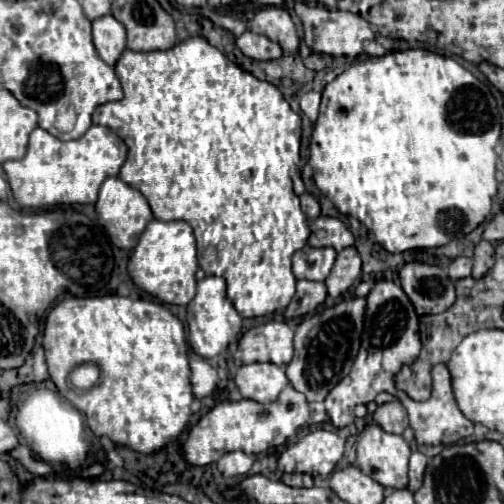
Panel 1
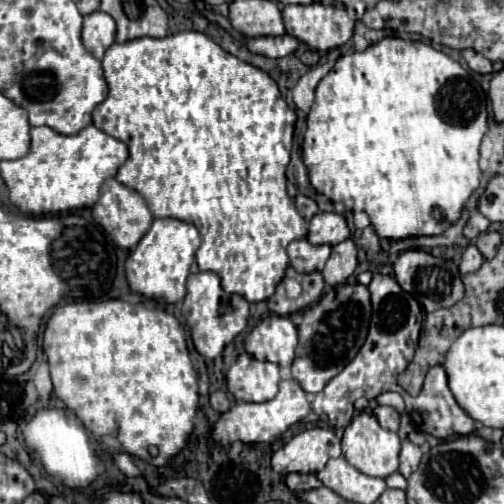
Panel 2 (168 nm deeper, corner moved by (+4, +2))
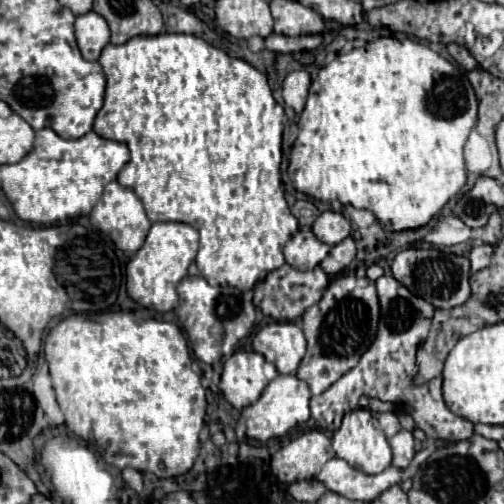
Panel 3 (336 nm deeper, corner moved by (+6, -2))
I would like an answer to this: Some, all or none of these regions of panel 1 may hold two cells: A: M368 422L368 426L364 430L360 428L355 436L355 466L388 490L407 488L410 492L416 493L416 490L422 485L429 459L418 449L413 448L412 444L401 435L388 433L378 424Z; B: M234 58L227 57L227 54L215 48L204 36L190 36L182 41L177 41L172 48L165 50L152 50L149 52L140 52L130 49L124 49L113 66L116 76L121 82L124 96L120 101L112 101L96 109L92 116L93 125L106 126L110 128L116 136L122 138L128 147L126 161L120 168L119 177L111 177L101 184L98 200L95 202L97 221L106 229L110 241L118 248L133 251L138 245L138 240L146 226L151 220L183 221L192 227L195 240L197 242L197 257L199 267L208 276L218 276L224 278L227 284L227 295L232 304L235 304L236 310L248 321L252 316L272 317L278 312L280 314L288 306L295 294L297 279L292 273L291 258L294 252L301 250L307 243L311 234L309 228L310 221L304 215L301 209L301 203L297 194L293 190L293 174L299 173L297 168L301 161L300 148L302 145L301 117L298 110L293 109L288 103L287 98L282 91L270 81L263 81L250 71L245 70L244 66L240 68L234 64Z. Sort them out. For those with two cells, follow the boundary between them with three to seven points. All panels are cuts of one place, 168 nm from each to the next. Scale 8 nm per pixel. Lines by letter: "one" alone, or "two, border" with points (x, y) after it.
A: two, border (414, 448), (408, 459), (407, 487)
B: two, border (118, 177), (141, 193), (155, 219)

